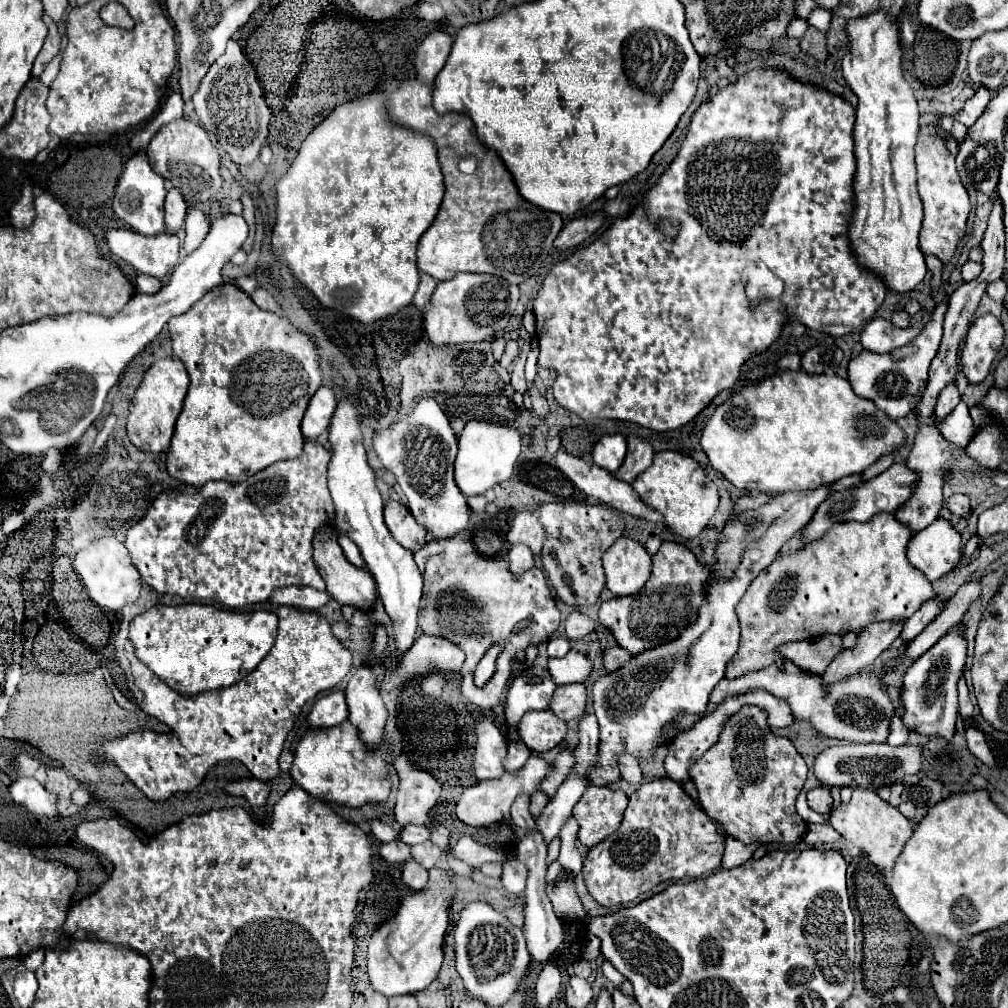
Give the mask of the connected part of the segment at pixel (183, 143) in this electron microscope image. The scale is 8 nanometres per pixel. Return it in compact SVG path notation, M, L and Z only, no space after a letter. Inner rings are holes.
M177 118L159 128L147 148L151 168L169 180L185 198L187 204L199 204L201 208L211 206L213 200L221 198L223 178L219 174L219 152L209 140L207 132L191 118Z

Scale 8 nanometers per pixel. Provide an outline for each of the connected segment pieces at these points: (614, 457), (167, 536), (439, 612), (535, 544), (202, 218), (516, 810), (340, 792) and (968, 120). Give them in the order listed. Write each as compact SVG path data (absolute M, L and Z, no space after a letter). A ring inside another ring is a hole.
M607 434L603 436L595 448L593 448L593 462L611 474L617 472L617 468L623 464L627 452L627 440L623 434Z
M305 440L303 452L285 462L277 462L245 482L207 482L201 488L183 486L161 492L149 510L127 530L125 546L143 582L157 594L211 600L233 610L263 604L283 586L311 586L325 590L325 582L313 564L311 540L321 526L335 522L333 500L327 488L327 464L331 452L319 442Z
M463 534L445 540L429 540L415 552L415 562L425 580L419 626L425 634L453 640L467 654L461 668L463 696L479 708L497 706L507 688L507 680L511 678L511 660L515 658L517 648L545 642L559 626L559 610L551 598L543 570L531 568L521 576L513 576L505 560L485 560ZM495 644L503 646L503 652L495 660L497 670L483 688L477 688L473 684L475 666Z
M519 512L513 520L511 530L507 532L509 544L525 544L537 556L541 552L543 540L545 540L545 530L541 528L539 520L531 512Z
M189 206L187 216L185 216L185 240L183 240L183 248L185 252L193 252L201 246L201 242L205 240L205 236L209 234L211 222L209 218L203 214L203 210L199 210L197 206Z
M519 792L513 806L511 806L511 818L515 824L521 824L521 828L533 828L533 816L529 812L529 794Z
M345 720L339 726L307 730L295 748L295 760L291 776L295 784L307 790L311 796L335 802L339 806L361 808L365 804L383 804L391 794L391 768L393 746L385 740L375 746L367 746L353 724Z
M977 88L975 96L969 98L965 108L957 114L957 120L963 122L967 128L971 128L977 122L977 118L981 116L981 112L985 110L985 106L989 104L989 100L991 100L991 92L987 88Z

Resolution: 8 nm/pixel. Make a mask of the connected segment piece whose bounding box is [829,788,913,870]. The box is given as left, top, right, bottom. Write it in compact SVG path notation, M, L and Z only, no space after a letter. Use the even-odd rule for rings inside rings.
M855 788L853 796L849 802L841 802L829 818L831 826L851 844L859 846L869 860L885 870L891 870L895 864L895 858L901 854L905 842L911 838L913 834L913 826L909 820L905 820L905 816L901 816L901 812L891 806L889 802L881 800L875 792L871 790L863 790L863 788Z

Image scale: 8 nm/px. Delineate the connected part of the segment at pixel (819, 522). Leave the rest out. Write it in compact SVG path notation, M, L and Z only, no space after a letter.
M895 462L891 464L883 474L875 476L873 480L865 482L865 484L857 484L849 490L843 492L835 492L831 494L815 512L813 520L805 526L803 534L805 534L805 542L813 542L817 538L823 536L823 532L827 532L831 526L839 524L839 522L847 522L847 520L857 520L857 522L867 522L871 516L879 514L879 512L895 512L897 508L901 508L913 494L913 484L917 484L919 476L917 472L913 472L911 468L907 468L905 462Z

